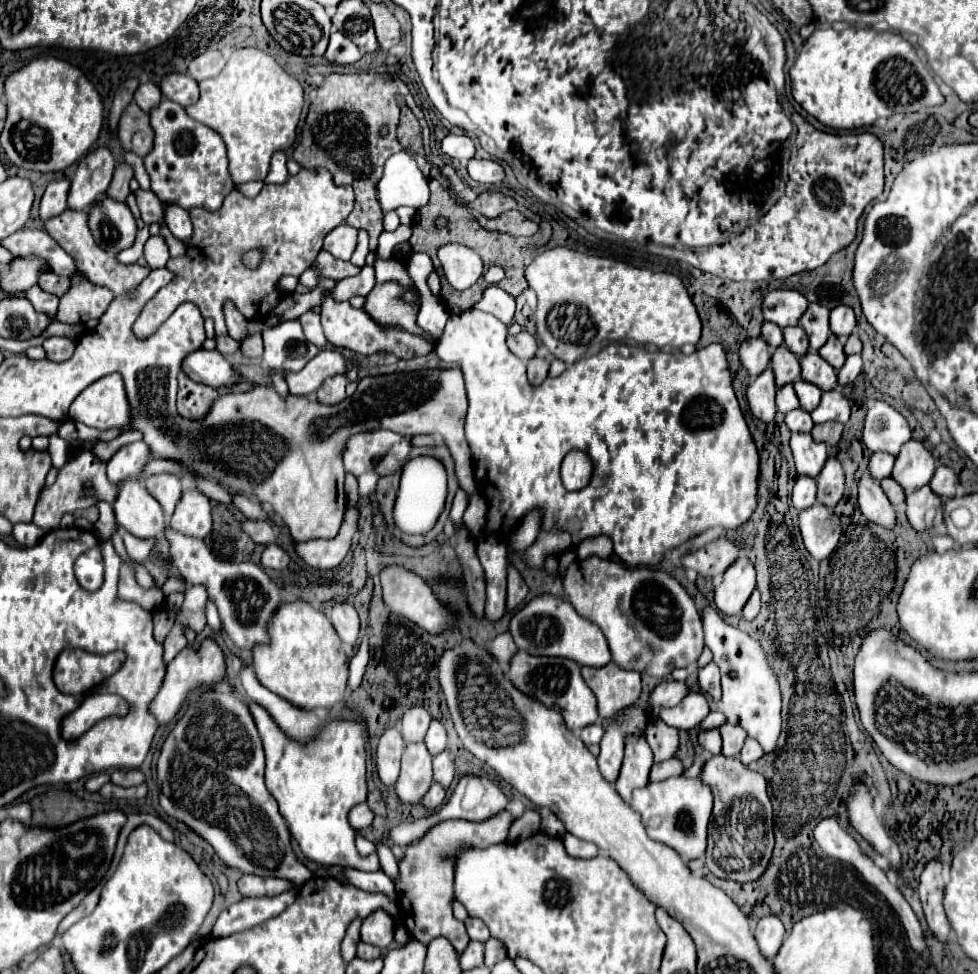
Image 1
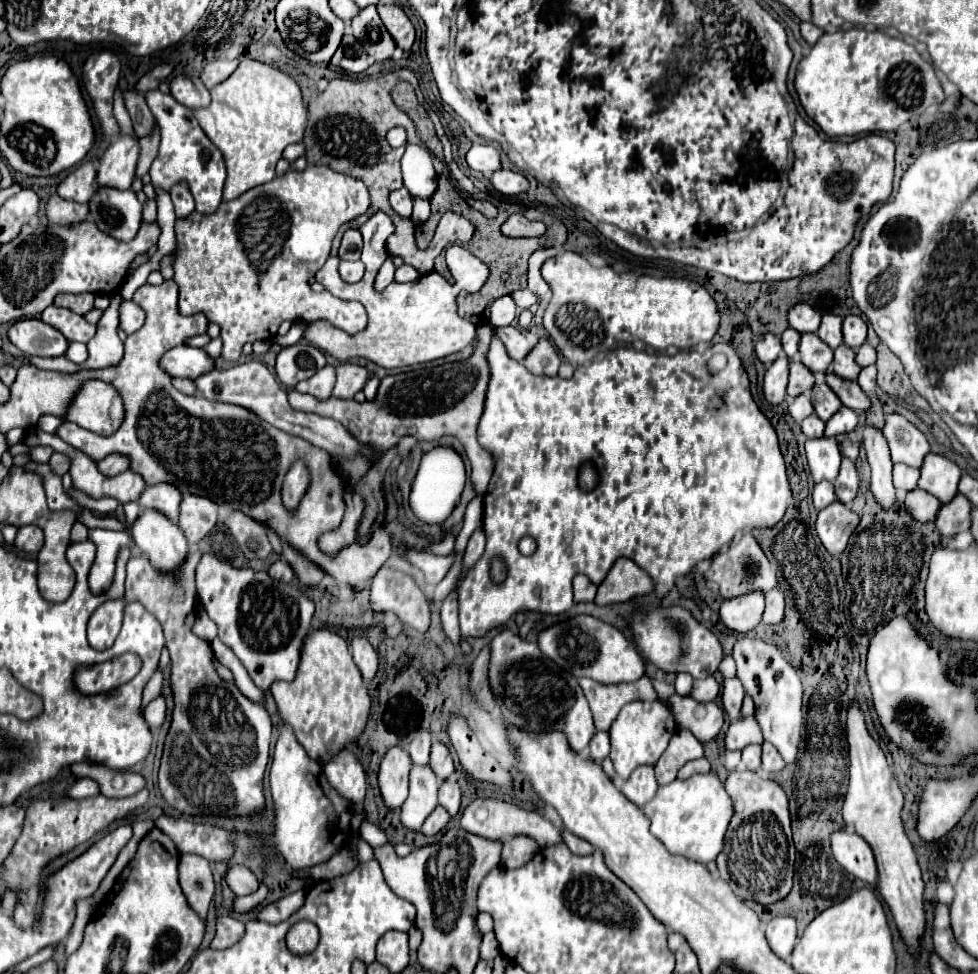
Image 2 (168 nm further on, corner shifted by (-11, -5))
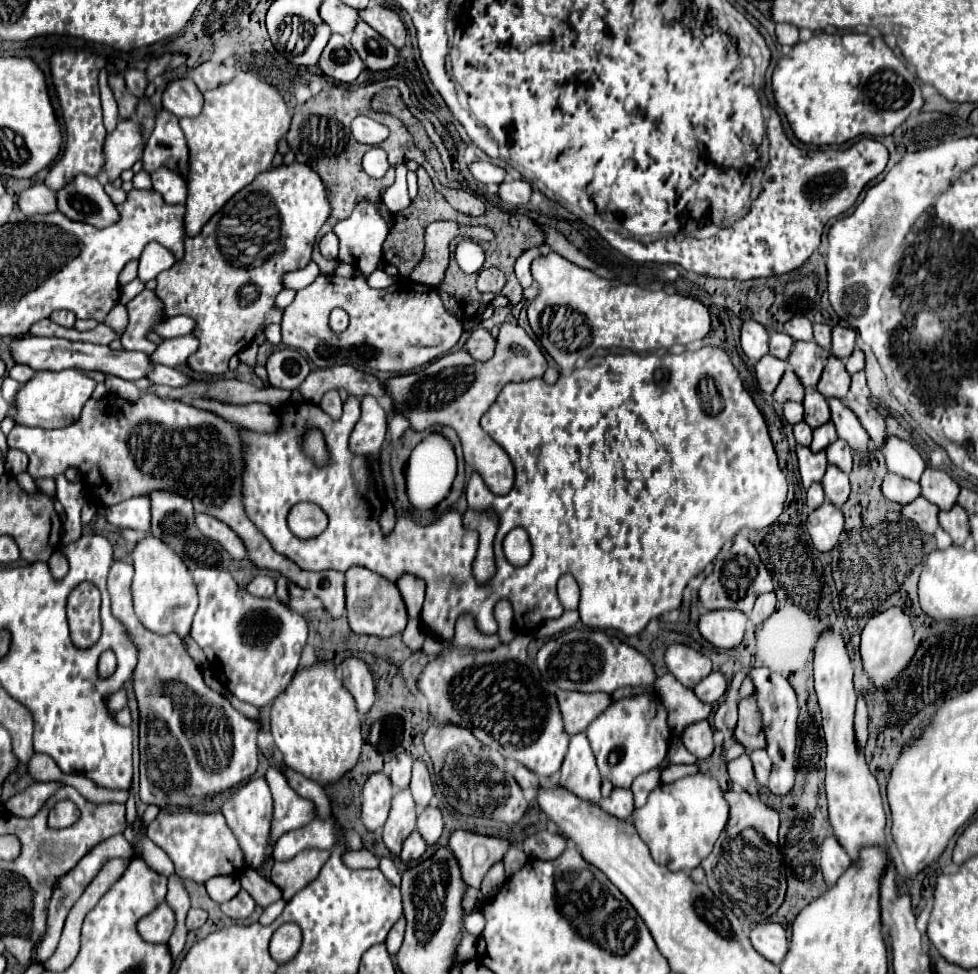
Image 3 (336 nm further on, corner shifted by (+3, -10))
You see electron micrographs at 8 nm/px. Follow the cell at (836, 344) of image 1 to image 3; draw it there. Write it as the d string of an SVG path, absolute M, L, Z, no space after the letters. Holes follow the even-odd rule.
M829 355L827 365L823 369L823 375L821 375L821 381L817 385L819 393L825 395L827 399L831 399L831 397L845 399L845 395L849 391L849 383L851 383L851 377L845 369L843 359L839 359L835 355Z

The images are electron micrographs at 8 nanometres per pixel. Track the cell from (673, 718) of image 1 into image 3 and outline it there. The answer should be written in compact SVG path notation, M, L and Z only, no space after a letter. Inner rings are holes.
M703 719L687 725L683 729L683 743L697 759L709 757L713 753L713 731L709 721Z

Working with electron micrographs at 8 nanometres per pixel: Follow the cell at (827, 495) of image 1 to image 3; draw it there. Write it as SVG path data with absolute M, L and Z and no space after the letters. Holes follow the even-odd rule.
M829 465L827 473L825 473L823 481L821 481L821 485L825 489L825 497L833 505L841 507L849 499L849 477L839 467Z

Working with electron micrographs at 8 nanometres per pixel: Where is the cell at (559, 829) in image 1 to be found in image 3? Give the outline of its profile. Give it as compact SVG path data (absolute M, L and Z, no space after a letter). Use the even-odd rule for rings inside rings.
M457 829L451 833L449 847L459 859L463 881L469 887L479 889L481 879L489 867L503 859L503 855L515 845L513 839L501 839L493 835L479 835L473 831Z

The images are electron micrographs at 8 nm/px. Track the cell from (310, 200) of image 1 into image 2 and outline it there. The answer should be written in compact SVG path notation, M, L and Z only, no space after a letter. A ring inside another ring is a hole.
M307 166L305 170L287 170L271 182L255 186L231 202L223 202L213 214L193 212L175 222L179 256L175 260L175 282L179 286L181 314L205 314L207 320L219 324L223 352L221 358L237 362L247 342L269 340L277 336L281 322L291 320L329 320L341 330L355 334L367 326L367 312L361 302L345 301L326 290L316 293L309 288L309 278L329 258L331 242L341 224L357 218L369 208L367 186L349 174L339 174L327 166Z

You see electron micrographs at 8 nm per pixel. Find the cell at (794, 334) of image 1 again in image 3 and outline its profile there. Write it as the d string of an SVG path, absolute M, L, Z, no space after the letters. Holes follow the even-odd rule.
M797 341L793 345L793 351L787 357L787 363L795 371L795 375L803 383L803 387L809 389L819 383L821 371L825 367L825 359L827 359L827 353L821 347L817 347L817 343Z

